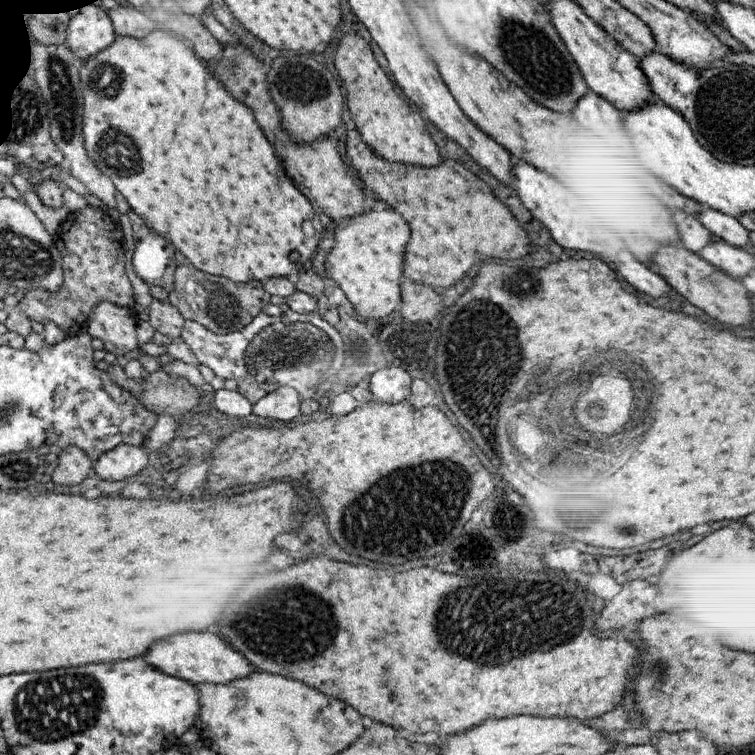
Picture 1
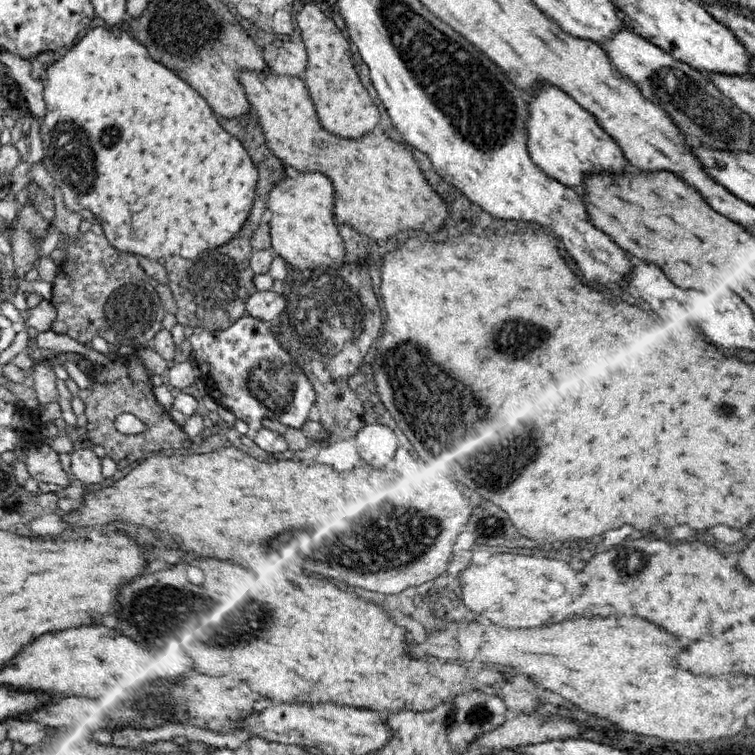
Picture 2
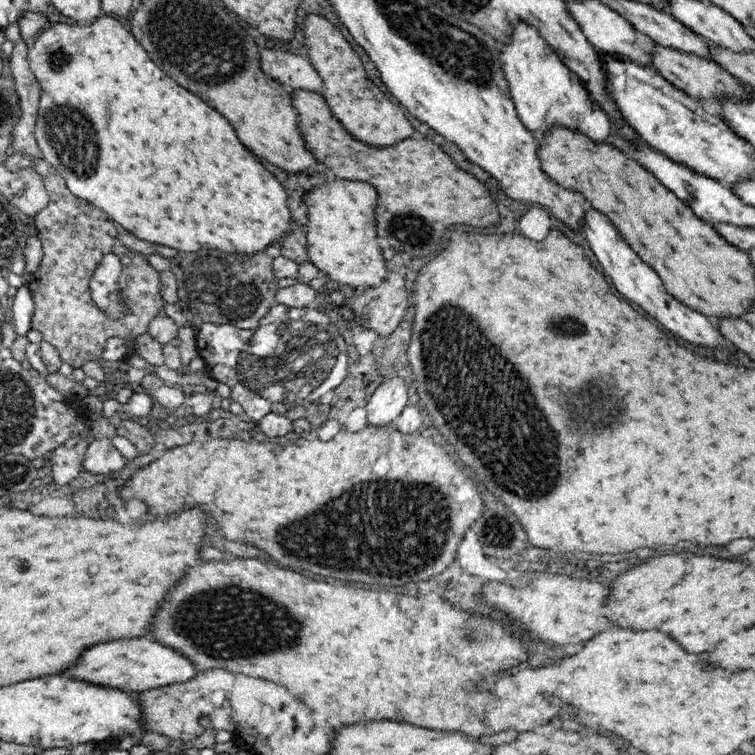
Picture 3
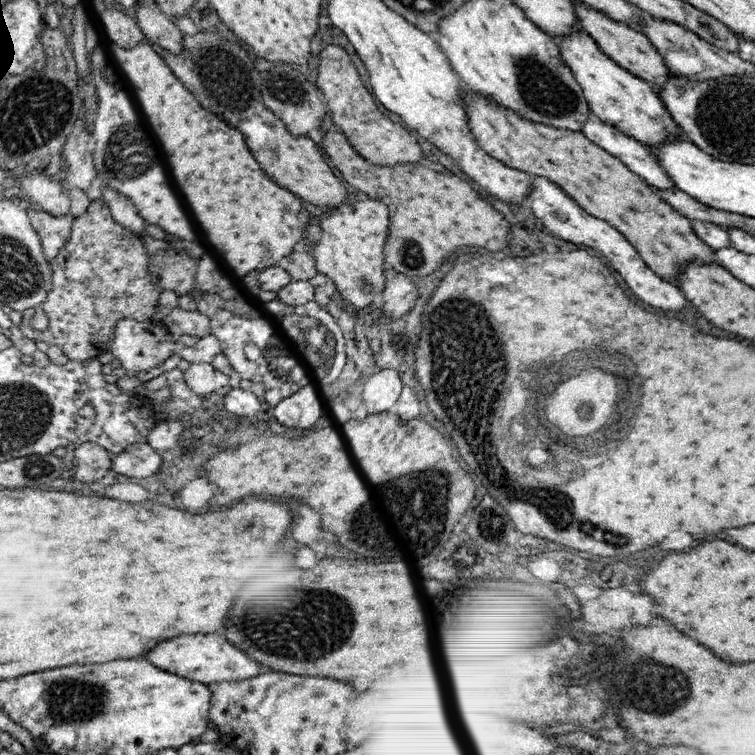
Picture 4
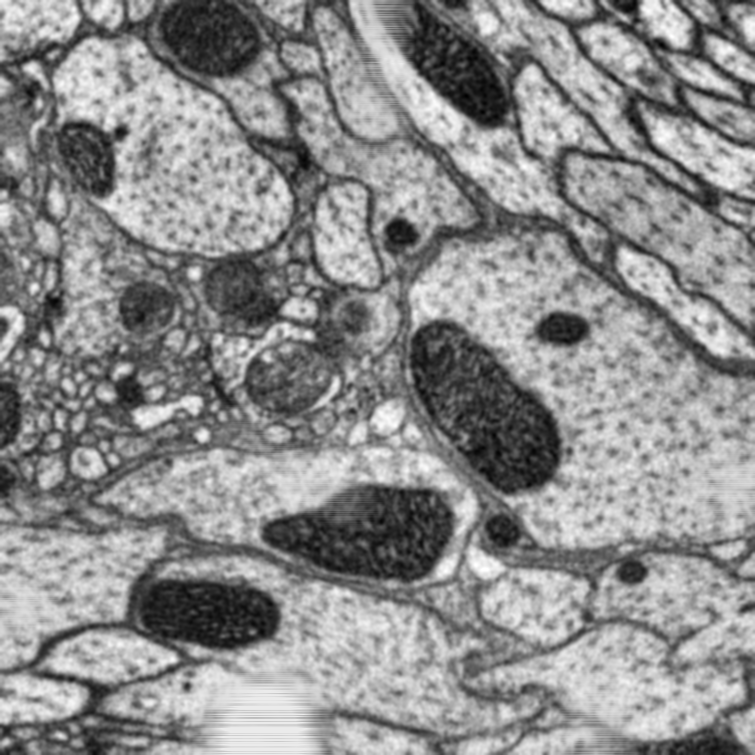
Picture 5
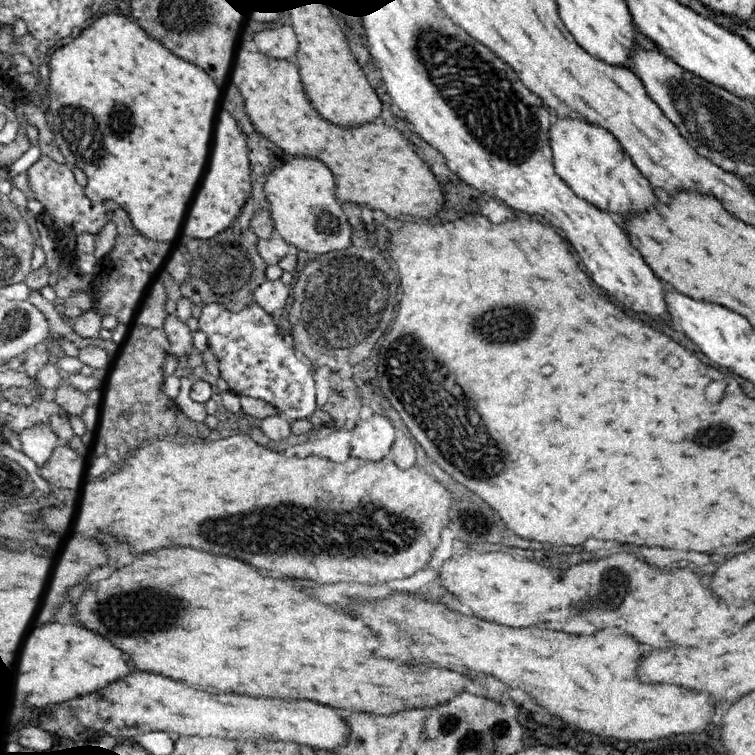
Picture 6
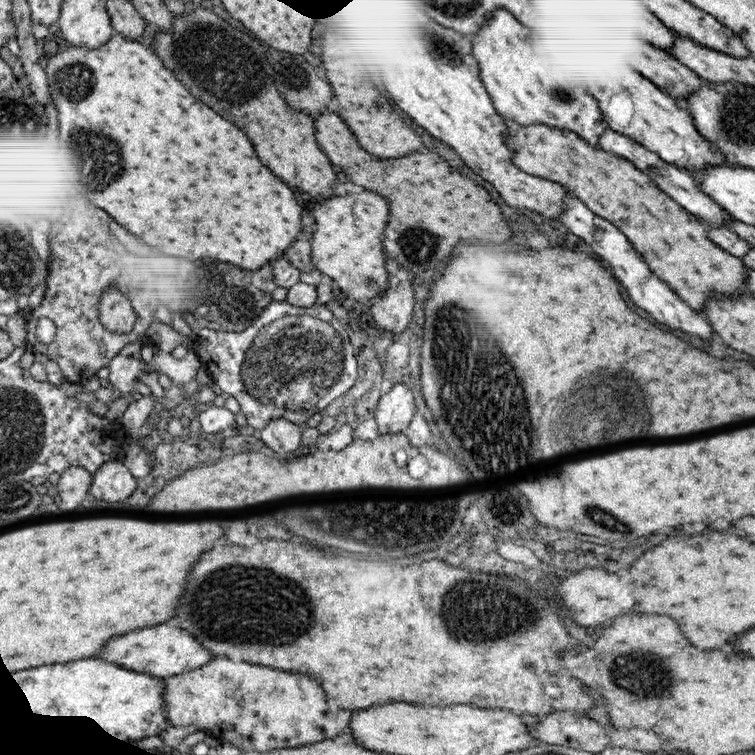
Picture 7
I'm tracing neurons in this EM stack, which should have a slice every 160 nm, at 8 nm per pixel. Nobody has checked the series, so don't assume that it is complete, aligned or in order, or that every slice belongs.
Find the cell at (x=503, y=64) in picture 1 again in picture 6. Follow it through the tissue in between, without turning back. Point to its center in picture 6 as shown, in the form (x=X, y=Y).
(x=589, y=160)

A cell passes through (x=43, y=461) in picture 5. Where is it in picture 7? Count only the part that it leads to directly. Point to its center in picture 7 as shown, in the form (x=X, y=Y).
(x=73, y=485)

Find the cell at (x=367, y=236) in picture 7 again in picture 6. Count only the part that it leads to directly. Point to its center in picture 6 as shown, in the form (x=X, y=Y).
(x=303, y=208)

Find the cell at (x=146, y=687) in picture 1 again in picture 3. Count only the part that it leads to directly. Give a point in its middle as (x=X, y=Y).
(x=50, y=712)

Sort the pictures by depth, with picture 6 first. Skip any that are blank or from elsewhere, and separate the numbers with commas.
6, 2, 5, 3, 7, 4, 1

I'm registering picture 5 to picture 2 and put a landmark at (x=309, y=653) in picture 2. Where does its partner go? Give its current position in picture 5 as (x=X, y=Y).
(x=297, y=648)

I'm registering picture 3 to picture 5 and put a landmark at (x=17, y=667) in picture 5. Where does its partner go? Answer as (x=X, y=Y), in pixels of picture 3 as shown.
(x=17, y=679)

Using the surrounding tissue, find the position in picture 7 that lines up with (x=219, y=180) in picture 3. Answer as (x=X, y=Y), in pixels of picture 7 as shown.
(x=227, y=187)

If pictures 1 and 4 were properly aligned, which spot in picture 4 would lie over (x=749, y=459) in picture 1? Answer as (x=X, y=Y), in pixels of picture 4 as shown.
(x=730, y=463)

